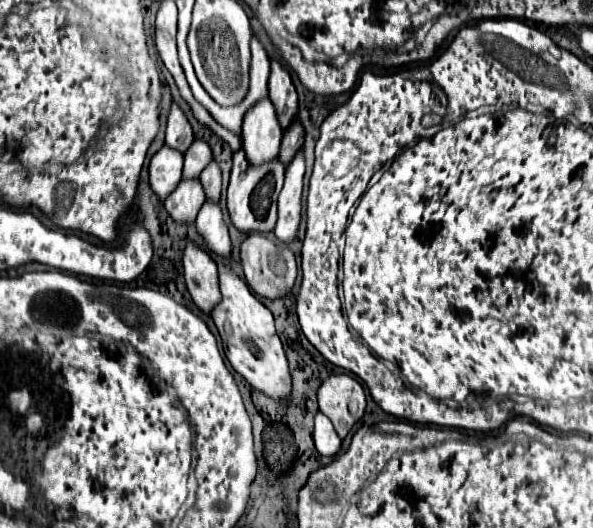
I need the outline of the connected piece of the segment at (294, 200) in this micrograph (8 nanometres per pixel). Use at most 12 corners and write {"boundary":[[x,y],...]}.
{"boundary":[[302,151],[286,167],[274,235],[292,243],[302,219]]}

